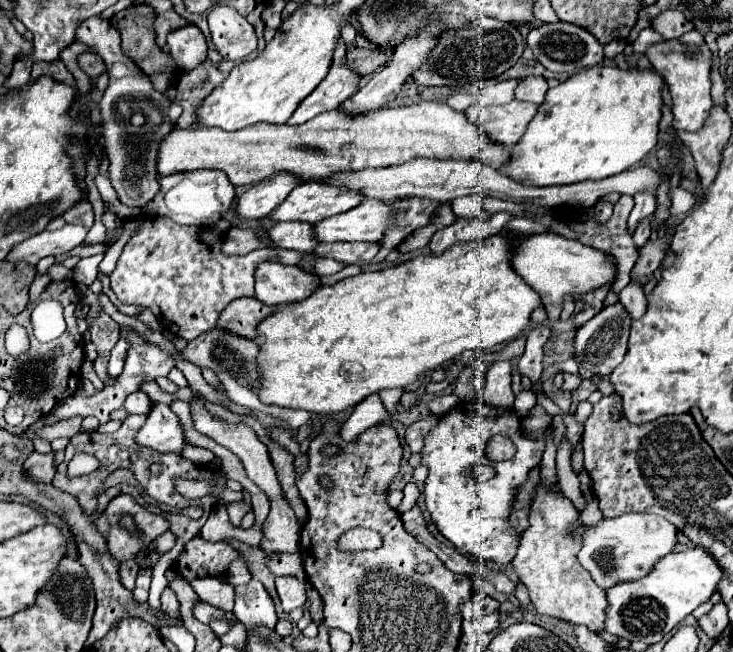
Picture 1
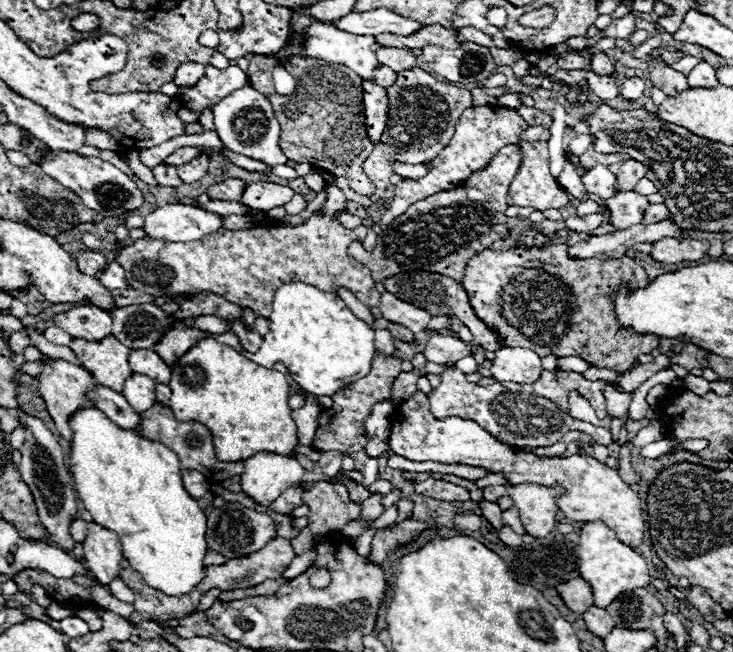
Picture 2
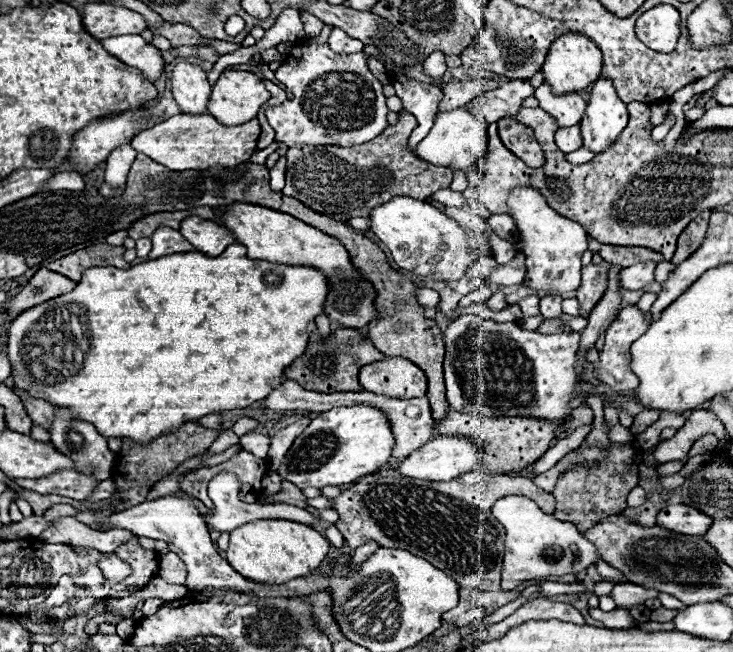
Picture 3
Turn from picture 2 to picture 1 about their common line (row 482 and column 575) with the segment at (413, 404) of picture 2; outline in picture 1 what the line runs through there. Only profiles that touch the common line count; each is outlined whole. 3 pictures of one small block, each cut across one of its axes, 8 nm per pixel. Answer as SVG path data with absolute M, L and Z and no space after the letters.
M540 484L536 488L536 498L530 504L528 512L530 526L522 534L518 554L514 556L514 570L518 572L518 578L528 586L530 600L538 614L552 616L570 624L582 624L588 630L600 634L604 630L606 620L606 592L594 584L592 576L578 564L576 554L582 546L582 540L578 534L568 534L566 530L580 520L580 512L574 508L574 504L564 498L562 494L546 492Z

